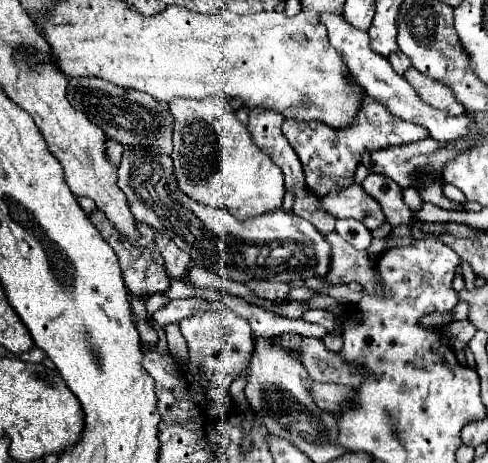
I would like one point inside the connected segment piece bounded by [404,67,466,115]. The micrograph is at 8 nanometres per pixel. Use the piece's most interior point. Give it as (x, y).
(430, 91)

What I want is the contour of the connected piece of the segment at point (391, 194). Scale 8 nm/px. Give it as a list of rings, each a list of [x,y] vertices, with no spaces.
[[[372,173],[362,181],[362,189],[376,203],[380,203],[380,207],[382,207],[382,211],[386,215],[386,221],[392,227],[412,221],[412,213],[402,201],[402,189],[392,179],[386,179],[384,175]]]

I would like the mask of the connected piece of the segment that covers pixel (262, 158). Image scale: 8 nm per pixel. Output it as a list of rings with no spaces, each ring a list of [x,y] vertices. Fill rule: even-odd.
[[[174,99],[168,103],[170,115],[174,119],[174,151],[172,151],[172,161],[174,161],[174,173],[178,179],[178,187],[198,203],[226,209],[230,215],[236,219],[248,219],[262,215],[272,209],[282,207],[282,197],[286,193],[282,171],[278,165],[250,139],[250,131],[246,125],[242,125],[236,117],[236,109],[230,107],[228,101],[194,101],[194,99]]]

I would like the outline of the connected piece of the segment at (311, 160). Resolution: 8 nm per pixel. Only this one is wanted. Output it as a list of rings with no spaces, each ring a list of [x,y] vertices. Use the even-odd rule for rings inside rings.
[[[368,95],[362,97],[362,107],[358,111],[358,117],[354,117],[354,121],[344,129],[332,129],[320,121],[298,121],[298,119],[290,117],[282,125],[282,133],[286,135],[292,149],[296,151],[296,155],[302,161],[306,185],[318,197],[326,195],[330,191],[336,191],[340,187],[352,185],[354,171],[360,165],[360,159],[364,153],[374,153],[384,147],[404,145],[404,143],[412,143],[412,141],[428,137],[428,131],[424,127],[398,119],[382,103],[378,103],[376,99],[372,99]]]

